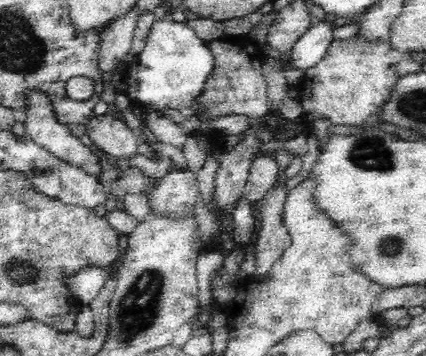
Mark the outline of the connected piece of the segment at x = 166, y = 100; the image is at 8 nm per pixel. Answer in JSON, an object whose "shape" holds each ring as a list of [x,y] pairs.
{"shape":[[[169,16],[161,21],[155,21],[147,37],[145,48],[135,56],[133,62],[124,71],[127,90],[123,93],[144,104],[153,104],[156,109],[161,109],[163,106],[179,108],[183,116],[190,121],[194,116],[190,116],[191,112],[188,104],[191,102],[191,98],[200,91],[204,78],[211,72],[212,66],[214,65],[213,55],[205,46],[205,43],[206,41],[197,38],[195,32],[185,23],[175,23],[169,19]]]}

